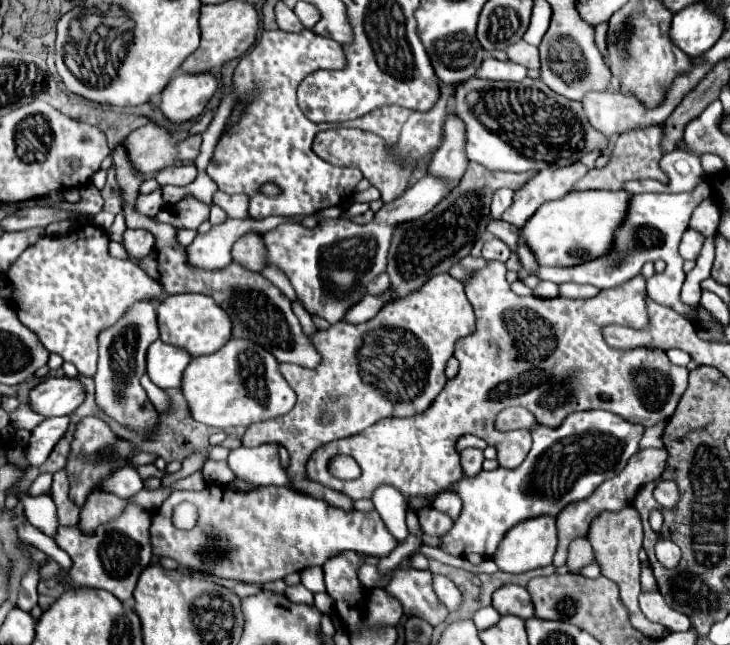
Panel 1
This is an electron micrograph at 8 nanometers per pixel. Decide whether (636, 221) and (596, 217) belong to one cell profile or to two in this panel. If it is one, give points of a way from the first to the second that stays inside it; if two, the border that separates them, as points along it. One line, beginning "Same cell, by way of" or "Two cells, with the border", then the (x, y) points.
Two cells, with the border (599, 257), (602, 257), (614, 246), (614, 236), (622, 222), (626, 219), (626, 212), (632, 196)

